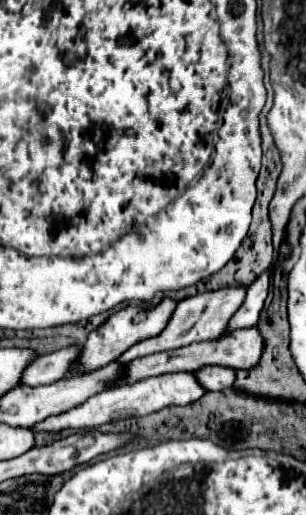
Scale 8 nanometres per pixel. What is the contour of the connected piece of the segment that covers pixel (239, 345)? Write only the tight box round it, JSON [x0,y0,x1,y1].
[122,325,264,383]

